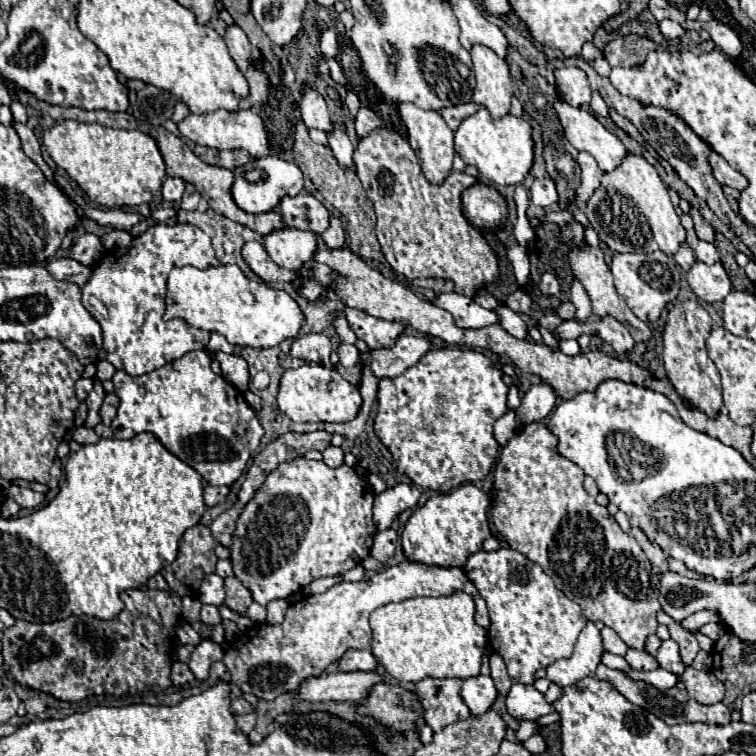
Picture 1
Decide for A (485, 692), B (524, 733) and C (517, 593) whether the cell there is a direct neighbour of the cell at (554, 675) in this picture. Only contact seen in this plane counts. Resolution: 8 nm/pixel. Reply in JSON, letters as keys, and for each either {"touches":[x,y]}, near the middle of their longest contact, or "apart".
{"A":"apart","B":"apart","C":{"touches":[573,648]}}

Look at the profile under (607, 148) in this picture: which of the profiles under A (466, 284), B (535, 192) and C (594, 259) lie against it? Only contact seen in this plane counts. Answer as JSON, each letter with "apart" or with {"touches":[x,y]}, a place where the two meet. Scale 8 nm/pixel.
{"A":"apart","B":"apart","C":"apart"}

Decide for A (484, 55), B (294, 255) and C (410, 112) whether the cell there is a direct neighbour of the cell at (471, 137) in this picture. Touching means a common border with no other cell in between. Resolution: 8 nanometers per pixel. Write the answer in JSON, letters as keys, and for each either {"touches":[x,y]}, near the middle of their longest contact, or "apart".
{"A":{"touches":[492,115]},"B":"apart","C":{"touches":[453,143]}}

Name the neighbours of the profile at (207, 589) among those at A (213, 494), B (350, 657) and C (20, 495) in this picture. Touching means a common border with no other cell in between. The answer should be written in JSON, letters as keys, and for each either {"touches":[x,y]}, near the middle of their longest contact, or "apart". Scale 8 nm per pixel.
{"A":"apart","B":"apart","C":"apart"}

